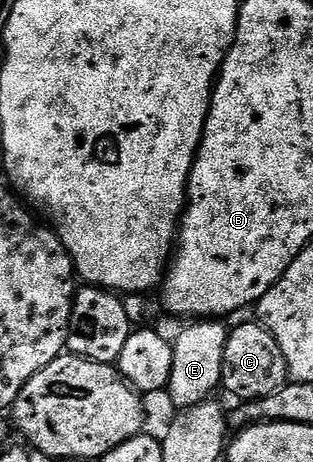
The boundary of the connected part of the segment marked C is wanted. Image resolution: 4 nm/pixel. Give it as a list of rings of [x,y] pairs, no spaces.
[[[261,323],[238,325],[226,334],[224,347],[224,367],[222,368],[221,388],[227,389],[239,402],[259,401],[268,395],[276,395],[290,381],[288,363],[280,343]]]

